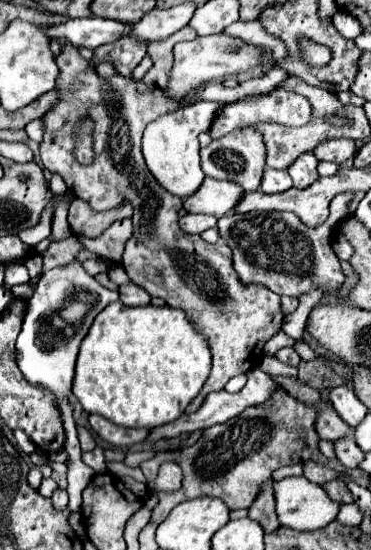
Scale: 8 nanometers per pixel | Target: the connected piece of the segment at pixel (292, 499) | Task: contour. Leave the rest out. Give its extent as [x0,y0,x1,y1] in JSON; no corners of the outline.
[273,475,341,531]

